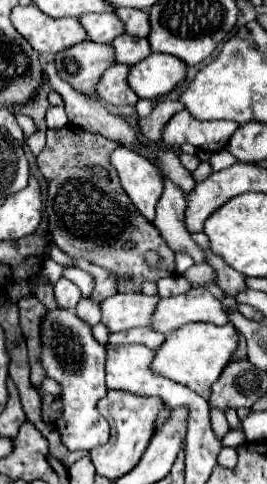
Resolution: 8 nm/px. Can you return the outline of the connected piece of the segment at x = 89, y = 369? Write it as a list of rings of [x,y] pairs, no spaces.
[[[58,308],[46,314],[42,322],[42,364],[48,378],[64,386],[64,414],[56,421],[56,430],[70,450],[92,450],[108,442],[108,422],[96,410],[96,402],[108,392],[104,384],[104,360],[106,348],[94,340],[90,326],[74,310]]]

